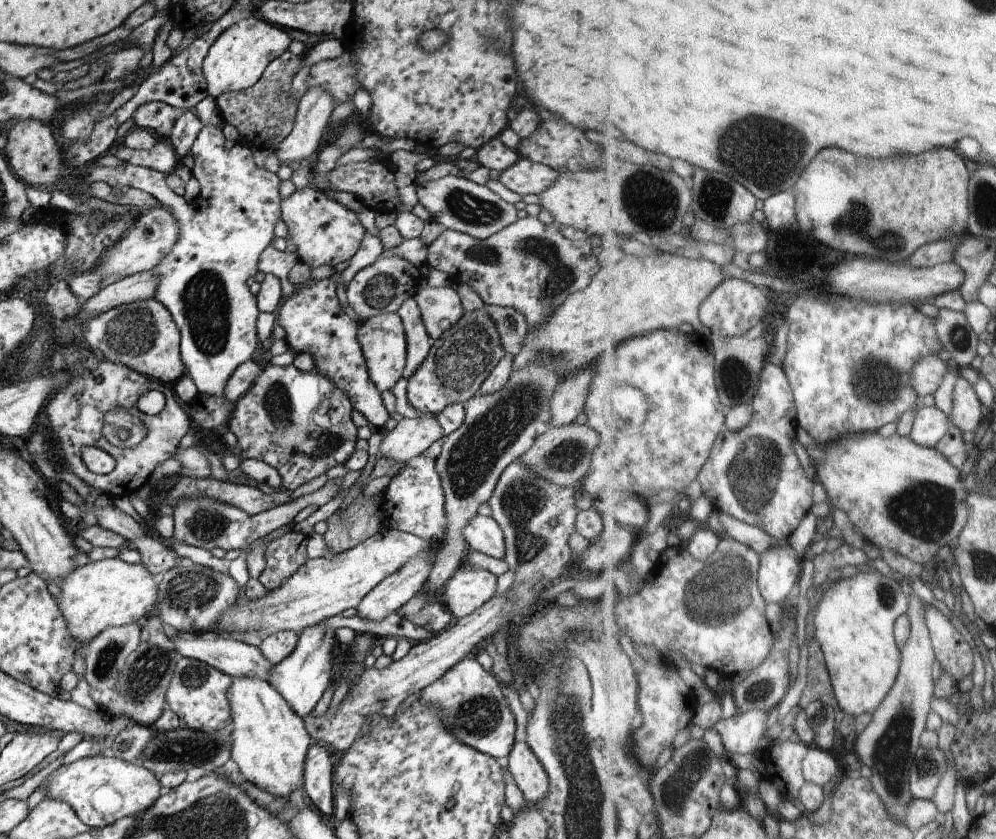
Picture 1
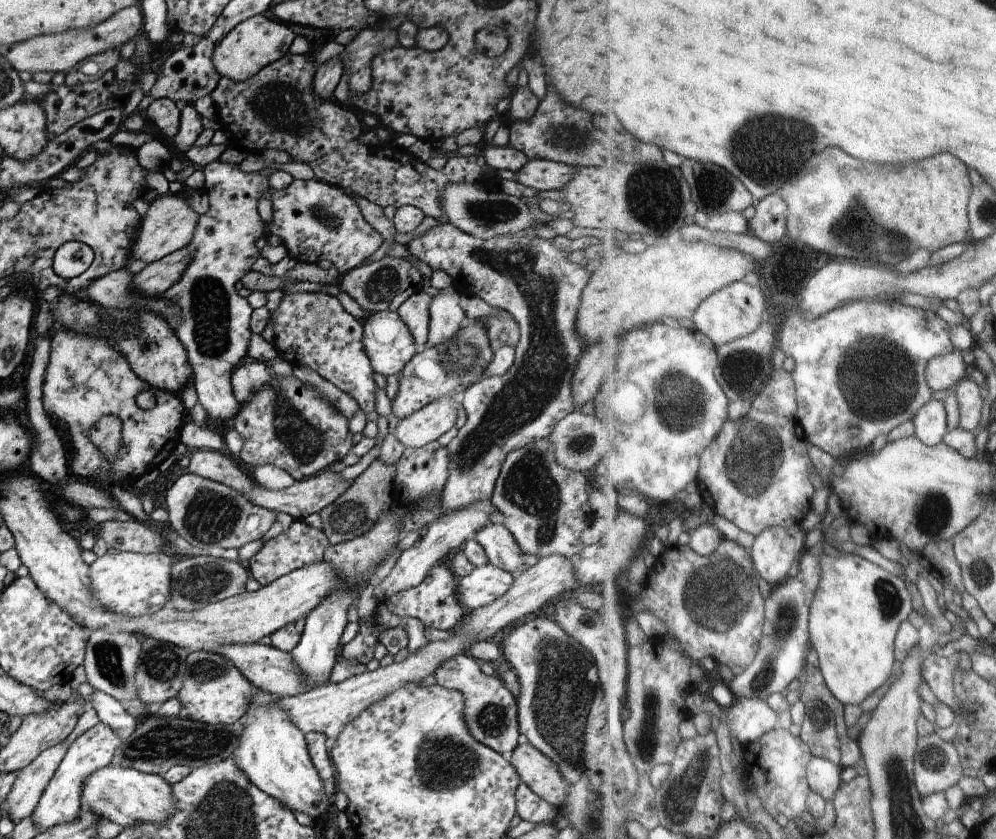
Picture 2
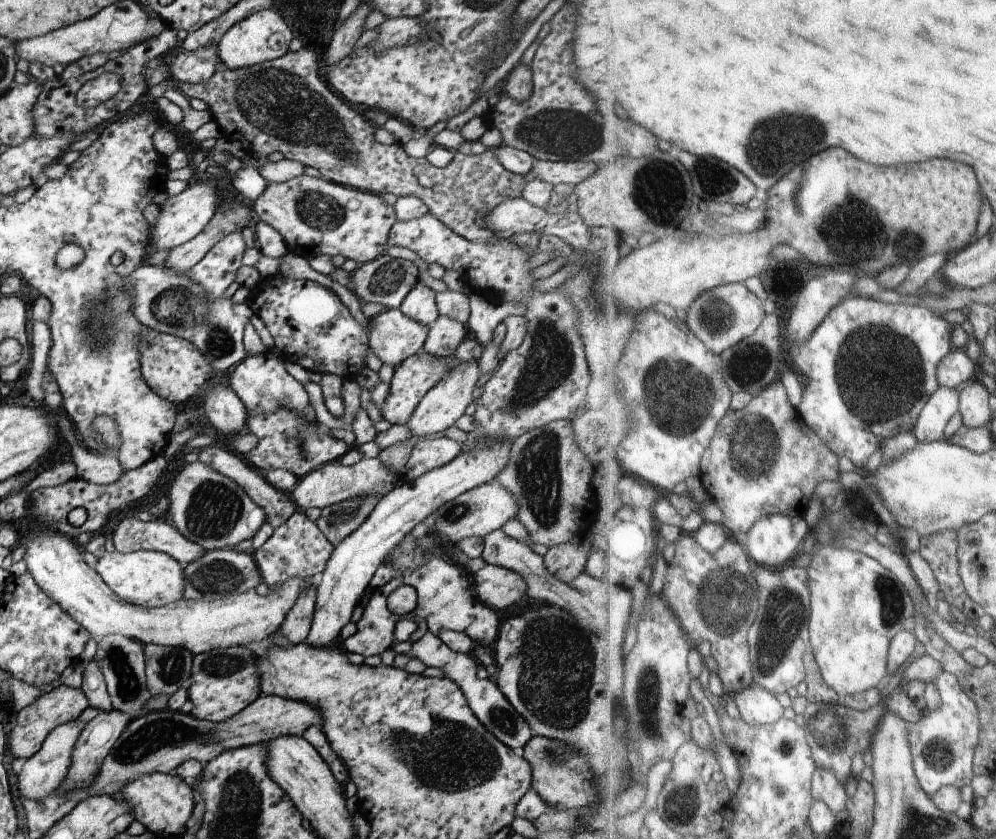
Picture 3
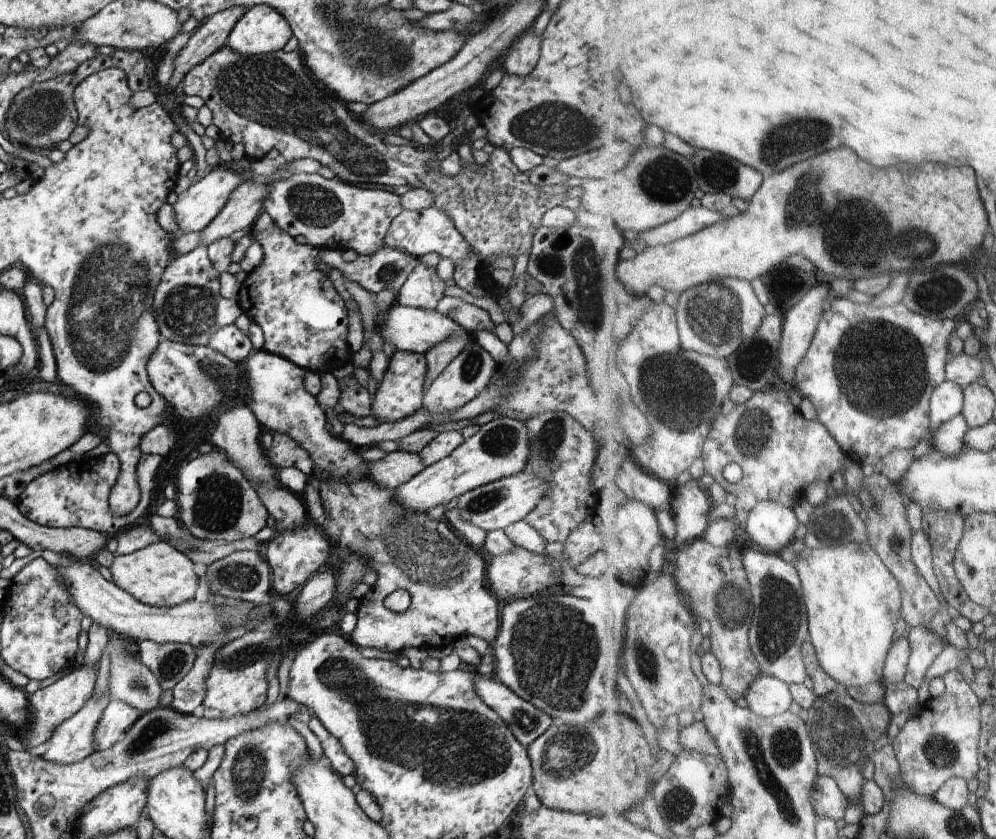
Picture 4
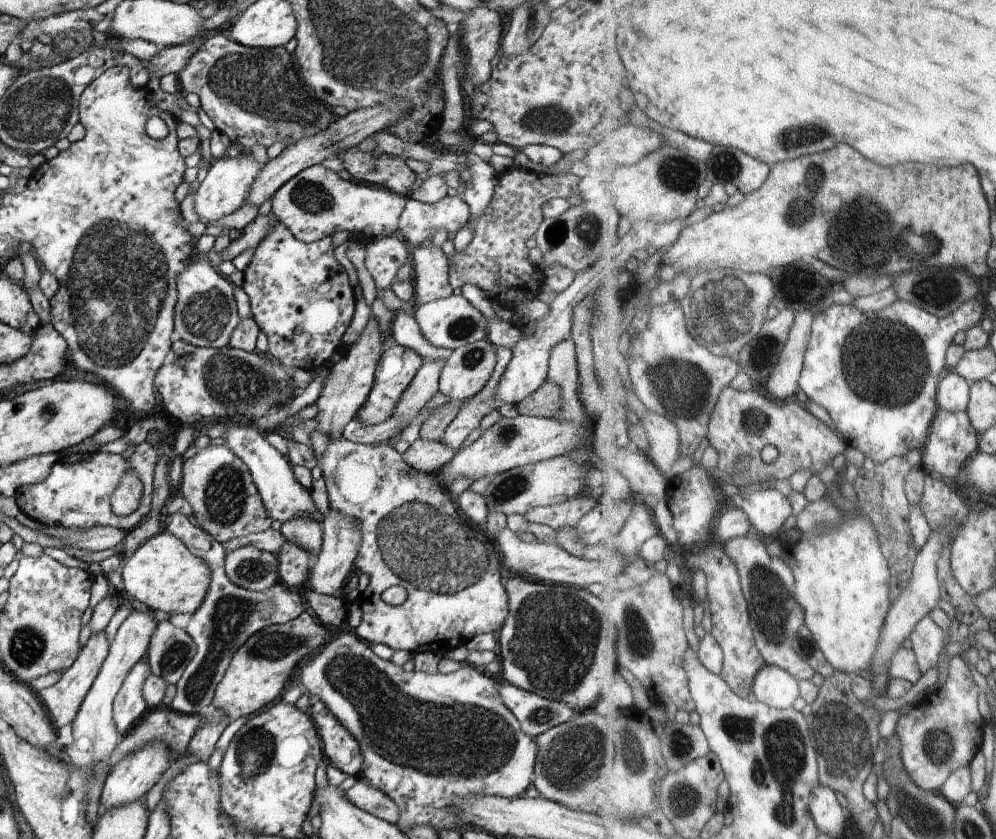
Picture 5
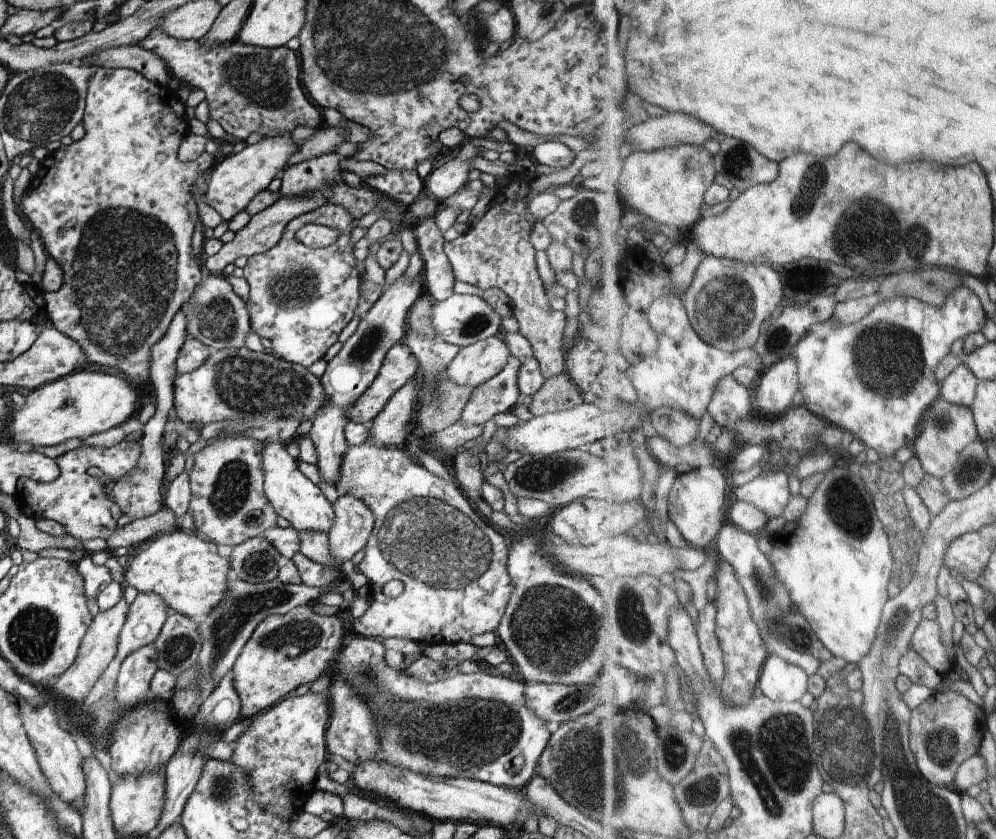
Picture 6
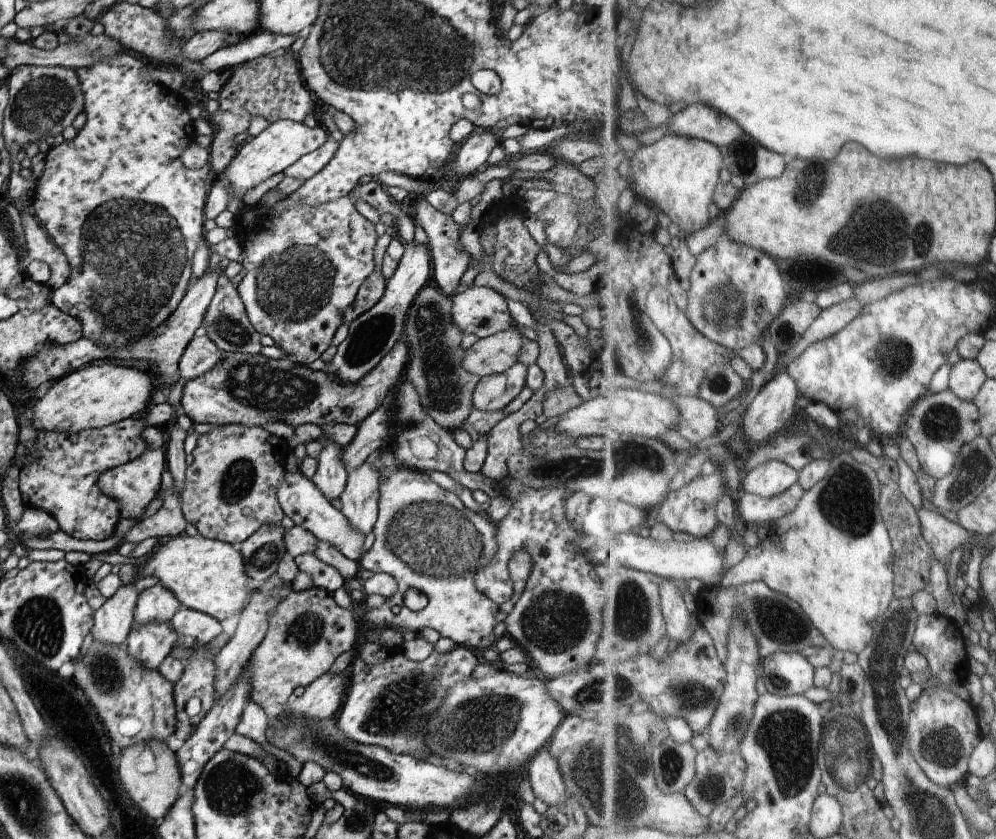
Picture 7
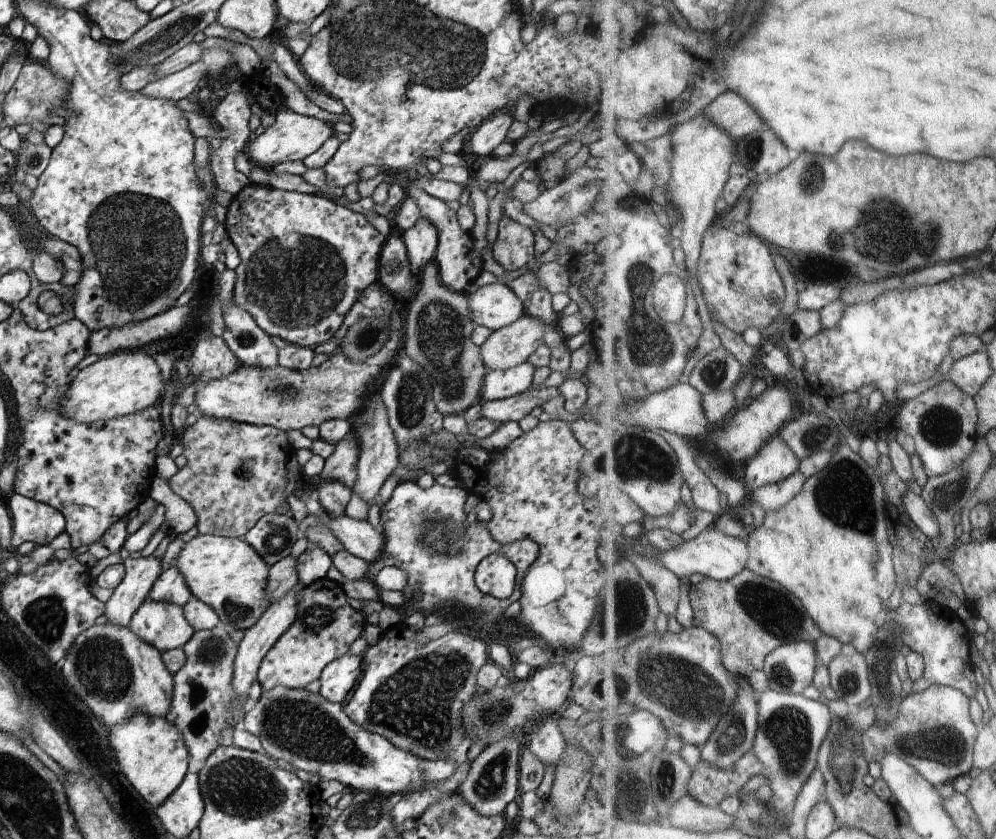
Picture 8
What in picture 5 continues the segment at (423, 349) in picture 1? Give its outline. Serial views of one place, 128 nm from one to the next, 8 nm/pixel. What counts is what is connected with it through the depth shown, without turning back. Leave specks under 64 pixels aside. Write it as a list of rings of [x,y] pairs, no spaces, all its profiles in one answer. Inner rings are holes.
[[[431,242],[411,249],[413,287],[416,306],[453,294],[450,269],[444,252]]]

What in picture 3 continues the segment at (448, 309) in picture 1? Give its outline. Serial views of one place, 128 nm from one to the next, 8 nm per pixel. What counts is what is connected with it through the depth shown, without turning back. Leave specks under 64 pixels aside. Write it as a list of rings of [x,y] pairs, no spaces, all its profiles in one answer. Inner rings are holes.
[[[440,315],[429,328],[423,351],[440,359],[446,359],[456,352],[460,343],[469,335],[468,328],[461,322]]]

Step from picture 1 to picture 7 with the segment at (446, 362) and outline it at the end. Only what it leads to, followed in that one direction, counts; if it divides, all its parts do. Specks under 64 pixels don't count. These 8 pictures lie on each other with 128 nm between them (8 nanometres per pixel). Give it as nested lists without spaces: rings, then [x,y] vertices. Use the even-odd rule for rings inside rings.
[[[404,339],[399,340],[382,357],[382,360],[367,372],[358,382],[338,381],[334,373],[319,370],[313,371],[307,365],[291,362],[289,359],[271,359],[262,355],[246,353],[225,353],[223,359],[198,378],[181,381],[177,389],[178,399],[183,409],[180,413],[187,414],[196,423],[229,425],[239,424],[247,427],[261,427],[268,422],[285,422],[296,429],[300,424],[312,422],[320,427],[331,423],[348,423],[359,425],[372,411],[375,411],[383,400],[400,385],[405,378],[404,372],[409,361],[409,348]]]

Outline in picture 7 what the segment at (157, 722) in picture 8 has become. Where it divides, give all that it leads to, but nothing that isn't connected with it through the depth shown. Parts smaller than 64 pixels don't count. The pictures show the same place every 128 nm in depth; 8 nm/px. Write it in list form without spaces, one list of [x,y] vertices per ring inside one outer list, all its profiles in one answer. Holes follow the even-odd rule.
[[[152,739],[147,743],[139,742],[127,746],[118,753],[118,756],[120,758],[118,772],[123,789],[146,815],[154,819],[163,817],[179,797],[182,786],[176,752],[168,747],[166,741]]]

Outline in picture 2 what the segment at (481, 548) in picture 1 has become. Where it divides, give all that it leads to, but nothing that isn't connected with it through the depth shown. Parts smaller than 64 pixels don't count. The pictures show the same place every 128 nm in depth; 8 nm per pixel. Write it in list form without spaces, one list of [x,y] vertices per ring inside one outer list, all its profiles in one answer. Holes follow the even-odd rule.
[[[488,524],[474,535],[474,540],[483,548],[488,564],[509,572],[515,579],[528,570],[524,564],[525,554],[520,550],[517,540],[505,526]]]

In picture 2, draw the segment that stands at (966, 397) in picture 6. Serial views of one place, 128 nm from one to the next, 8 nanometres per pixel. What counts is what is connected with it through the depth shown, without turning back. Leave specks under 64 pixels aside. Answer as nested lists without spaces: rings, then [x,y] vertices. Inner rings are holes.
[[[946,398],[932,399],[915,418],[917,435],[929,445],[937,445],[945,441],[951,431],[949,425],[949,408]]]

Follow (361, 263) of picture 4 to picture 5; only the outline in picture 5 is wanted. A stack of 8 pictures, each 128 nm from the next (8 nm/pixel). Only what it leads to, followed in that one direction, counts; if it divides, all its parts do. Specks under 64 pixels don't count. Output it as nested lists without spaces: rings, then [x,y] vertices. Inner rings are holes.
[[[386,236],[366,244],[364,266],[377,289],[388,289],[396,282],[400,268],[411,261],[411,249],[396,236]]]

